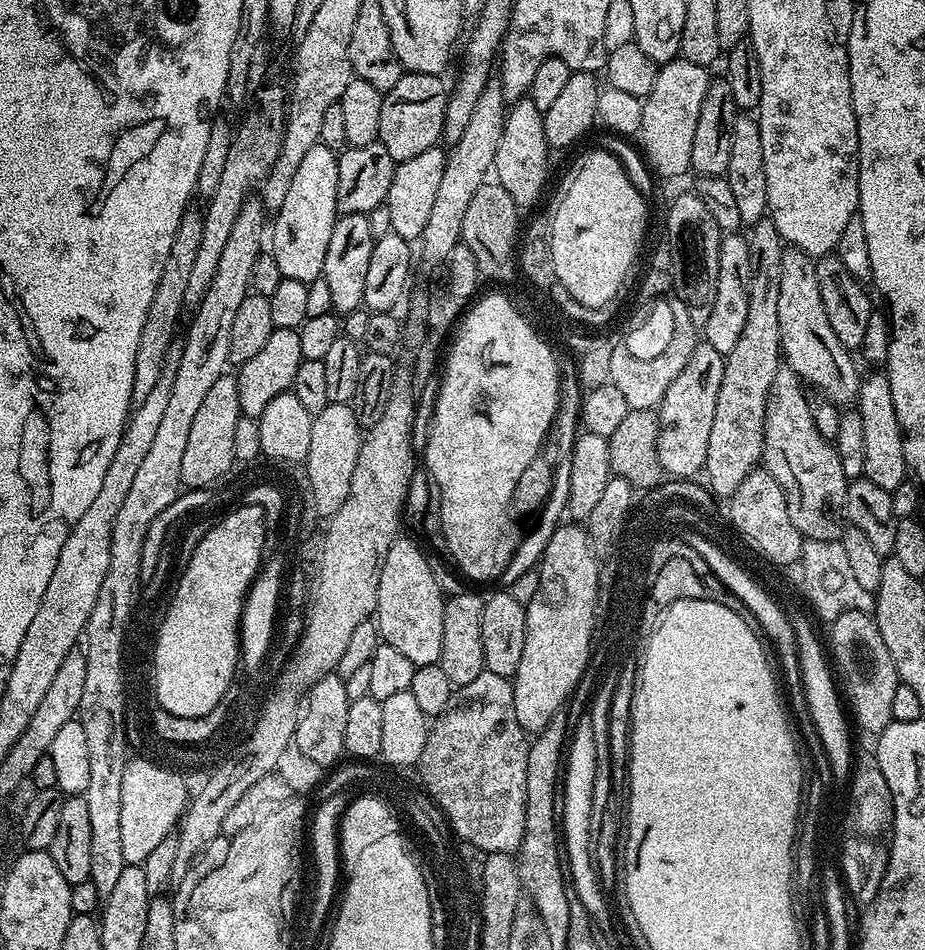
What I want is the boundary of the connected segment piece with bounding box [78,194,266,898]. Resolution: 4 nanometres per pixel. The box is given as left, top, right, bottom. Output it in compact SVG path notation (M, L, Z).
M253 194L248 197L248 201L242 206L242 210L238 210L238 219L234 222L233 229L230 230L230 235L226 241L225 248L222 249L222 255L218 261L218 270L214 270L214 282L210 282L210 290L206 290L206 294L202 298L202 302L195 305L194 312L196 312L196 317L188 324L188 333L184 336L184 344L180 348L180 361L178 362L178 370L174 374L174 386L170 386L170 399L166 405L166 414L162 414L162 418L158 421L158 431L154 434L154 442L150 445L149 452L146 453L146 458L142 462L141 468L138 470L138 475L134 478L133 485L130 486L129 493L126 494L126 502L122 502L122 510L118 510L118 518L114 518L114 530L112 531L112 541L110 542L110 570L106 570L106 578L102 578L102 590L98 590L98 602L94 602L94 610L90 614L88 623L86 625L86 644L88 640L88 648L86 647L86 686L82 690L82 702L80 703L80 711L78 713L78 719L82 730L86 730L86 739L88 743L88 748L90 750L100 750L100 816L90 816L90 880L94 882L94 886L98 890L98 894L101 898L107 898L110 894L110 890L114 890L114 886L118 882L119 876L122 874L122 870L126 866L124 859L122 858L122 774L126 770L128 762L122 762L122 752L118 748L110 748L110 734L112 734L112 728L114 728L114 722L104 722L104 702L110 700L110 696L116 696L116 694L110 694L110 692L116 692L118 690L118 684L120 684L120 672L118 672L118 656L120 656L120 635L121 635L121 624L130 624L133 619L132 607L136 604L136 591L142 587L142 581L140 579L140 563L142 562L142 546L146 542L146 534L150 530L150 526L158 518L158 514L167 512L168 507L171 506L179 497L182 491L182 457L186 451L186 442L190 439L190 429L194 423L194 418L198 414L198 410L202 406L203 400L206 398L206 393L210 391L210 386L214 386L214 382L218 382L218 378L225 375L226 369L224 367L229 367L230 361L228 355L230 354L230 330L234 326L234 318L238 315L238 310L242 306L242 302L245 298L250 295L250 285L252 283L251 275L254 269L254 262L257 261L260 254L265 251L266 248L266 220L264 224L264 219L266 219L266 213L264 211L264 204L261 202L259 195Z

